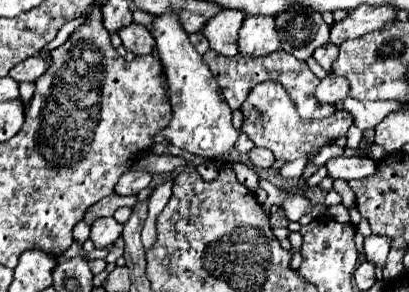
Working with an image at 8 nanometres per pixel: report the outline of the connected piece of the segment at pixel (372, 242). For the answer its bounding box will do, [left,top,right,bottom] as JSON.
[364,234,390,268]

